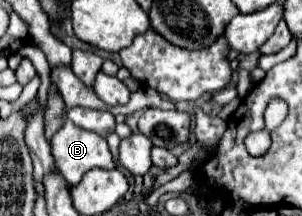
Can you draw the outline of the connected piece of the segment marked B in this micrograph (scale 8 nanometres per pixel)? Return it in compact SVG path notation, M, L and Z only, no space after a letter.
M67 120L51 140L51 154L65 180L75 186L93 168L115 168L107 140L93 130L85 130Z

